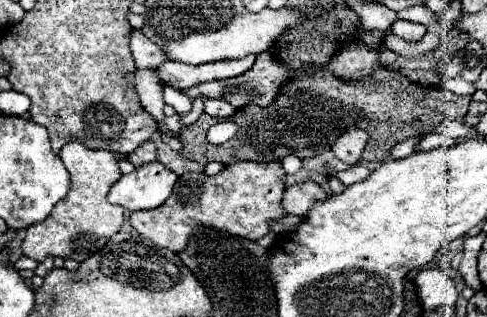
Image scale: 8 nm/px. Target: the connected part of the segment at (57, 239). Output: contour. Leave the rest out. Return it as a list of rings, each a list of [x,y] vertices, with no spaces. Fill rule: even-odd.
[[[69,142],[59,152],[59,158],[71,174],[71,190],[65,200],[55,204],[47,220],[27,228],[21,250],[27,258],[33,258],[37,262],[45,260],[49,254],[83,262],[85,258],[101,250],[123,224],[125,210],[107,202],[107,192],[121,178],[121,172],[115,154],[107,150],[89,150],[79,142]]]

